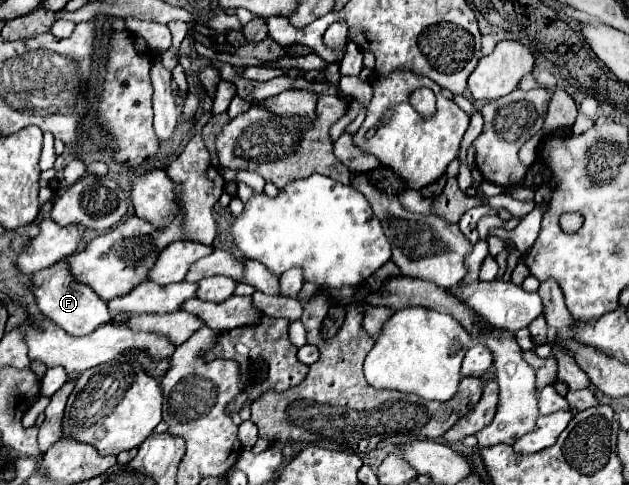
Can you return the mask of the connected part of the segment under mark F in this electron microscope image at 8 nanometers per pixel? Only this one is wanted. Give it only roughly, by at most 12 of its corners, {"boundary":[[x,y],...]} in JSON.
{"boundary":[[69,262],[29,274],[39,310],[67,334],[111,320]]}

